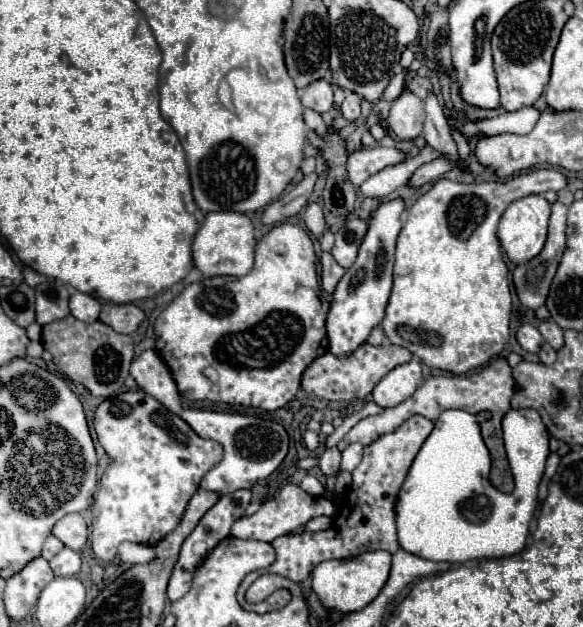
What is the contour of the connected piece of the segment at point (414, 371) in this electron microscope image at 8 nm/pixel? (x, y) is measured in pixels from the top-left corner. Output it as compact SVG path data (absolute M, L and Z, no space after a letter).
M418 361L404 363L392 369L372 391L372 401L382 409L390 409L406 401L418 387L422 377L422 367Z

